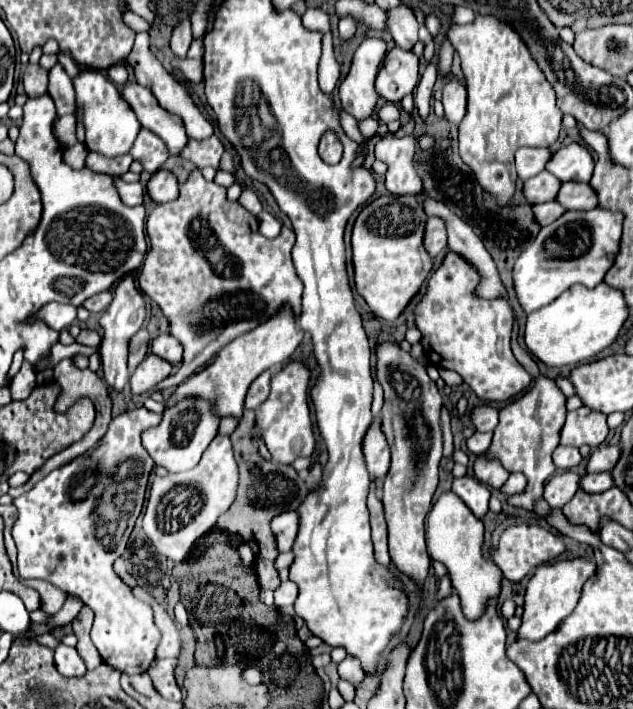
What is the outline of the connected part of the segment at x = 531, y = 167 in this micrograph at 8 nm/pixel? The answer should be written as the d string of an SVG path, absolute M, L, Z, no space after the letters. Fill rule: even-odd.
M521 148L521 150L517 150L517 154L515 154L517 176L521 180L537 176L539 172L545 170L549 156L553 156L553 152L549 148Z

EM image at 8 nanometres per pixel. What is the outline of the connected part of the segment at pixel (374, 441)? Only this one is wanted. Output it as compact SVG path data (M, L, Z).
M377 418L377 420L371 424L371 428L367 430L363 454L365 454L367 470L371 472L371 476L375 476L375 478L385 478L387 472L389 472L391 454L389 454L387 440L385 440L385 436L383 436L383 432L381 432L381 422L379 422L379 418Z

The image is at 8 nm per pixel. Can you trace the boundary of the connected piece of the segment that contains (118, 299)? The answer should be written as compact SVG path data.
M125 276L113 290L113 302L111 306L103 312L101 316L101 328L105 332L103 342L101 342L101 362L103 362L103 372L105 372L105 382L109 386L113 386L117 392L123 390L123 386L127 384L129 372L127 372L127 354L129 354L129 340L131 336L135 336L139 332L139 328L145 322L145 300L143 294L137 290L135 282L131 276Z

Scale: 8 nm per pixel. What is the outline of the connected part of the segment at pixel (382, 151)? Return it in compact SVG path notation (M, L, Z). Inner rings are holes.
M413 134L403 138L385 136L375 146L377 160L387 162L389 166L385 186L395 196L418 195L423 188L415 168L415 150L417 150L417 138Z

